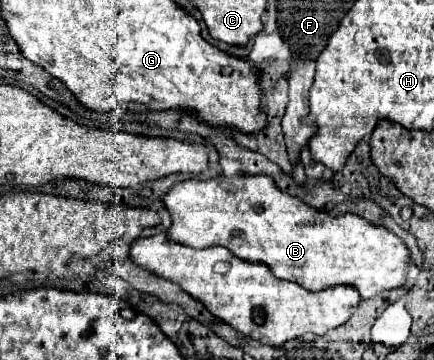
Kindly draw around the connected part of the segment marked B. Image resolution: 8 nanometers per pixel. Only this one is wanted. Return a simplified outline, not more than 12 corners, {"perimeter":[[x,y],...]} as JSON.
{"perimeter":[[267,175],[189,179],[169,239],[363,299],[413,271],[401,237]]}

